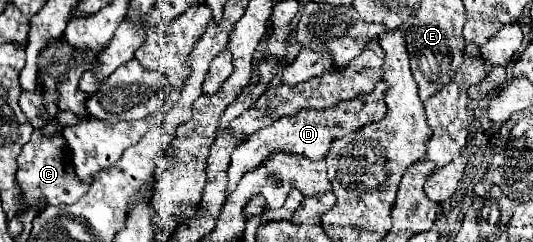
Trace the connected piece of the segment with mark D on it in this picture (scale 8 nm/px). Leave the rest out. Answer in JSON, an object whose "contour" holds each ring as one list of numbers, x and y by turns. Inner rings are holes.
{"contour":[[380,81,368,97,352,99,352,101,340,101,338,105,328,107,328,109,304,109,304,111,298,111,292,117,280,117,270,127,264,127,264,129,256,131,254,135,250,135,232,153,232,161,230,161,230,167,228,167,228,195,234,191,234,187,244,177,244,173,260,167,274,153,302,155,302,157,308,157,310,161,324,159,328,149,330,149,330,143,334,139,344,137,352,131,360,129,366,123,380,121,382,115,386,115,386,103,382,101,386,89,388,89,386,81]]}

